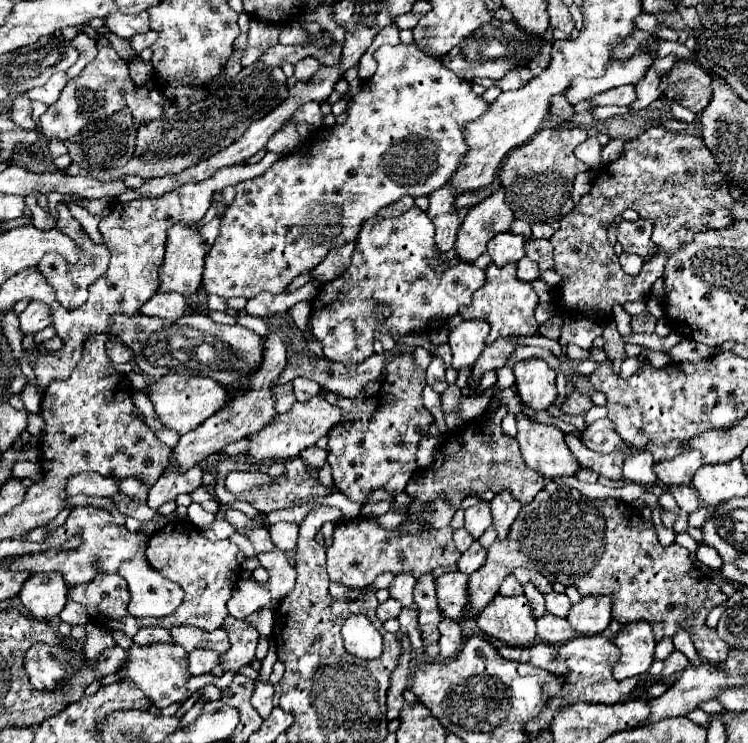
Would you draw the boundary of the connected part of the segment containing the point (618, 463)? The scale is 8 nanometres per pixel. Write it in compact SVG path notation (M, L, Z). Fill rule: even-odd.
M573 434L565 435L565 442L582 467L591 468L611 480L623 480L623 462L629 454L600 454L587 448Z

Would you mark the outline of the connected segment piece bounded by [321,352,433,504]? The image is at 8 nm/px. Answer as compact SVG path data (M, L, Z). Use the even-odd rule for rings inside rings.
M405 352L395 356L383 368L379 380L363 388L361 396L353 400L327 392L325 388L321 390L331 404L337 404L343 410L345 422L353 416L359 416L349 430L335 426L329 432L327 444L327 462L331 464L335 486L351 502L367 504L369 496L379 488L387 490L389 494L401 494L409 478L415 474L419 440L427 434L429 424L433 422L433 414L421 402L423 386L425 370L417 368L411 360L411 354Z

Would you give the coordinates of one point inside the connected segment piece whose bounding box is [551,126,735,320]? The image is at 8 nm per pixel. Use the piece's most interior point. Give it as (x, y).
(671, 178)

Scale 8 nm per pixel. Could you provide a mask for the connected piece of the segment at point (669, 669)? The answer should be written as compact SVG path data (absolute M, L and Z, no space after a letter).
M673 650L671 656L667 656L667 660L665 660L665 668L663 668L661 676L663 676L663 678L669 678L669 676L685 670L687 666L689 666L687 656L685 656L683 652L679 652L679 650Z

